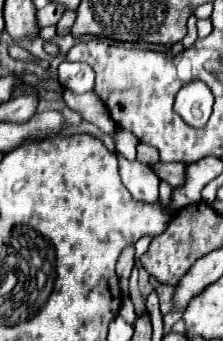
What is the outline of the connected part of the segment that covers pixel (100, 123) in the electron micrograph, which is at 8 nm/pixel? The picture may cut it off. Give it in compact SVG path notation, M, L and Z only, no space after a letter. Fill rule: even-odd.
M64 89L64 91L62 91L62 97L64 97L64 103L66 103L70 109L78 111L78 113L82 115L82 119L94 123L94 125L96 125L98 129L102 129L104 133L112 133L112 131L116 129L116 123L112 121L106 105L104 105L92 91L88 91L88 93L84 93L84 95L76 95L76 93L72 93L70 89Z

